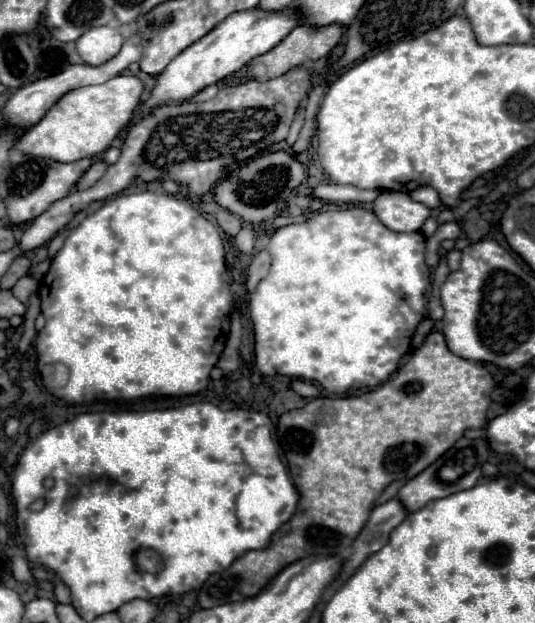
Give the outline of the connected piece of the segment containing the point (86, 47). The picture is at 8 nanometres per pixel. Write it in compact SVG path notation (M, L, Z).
M112 26L90 28L80 40L76 40L76 50L80 58L90 66L100 66L108 62L122 48L124 36Z

